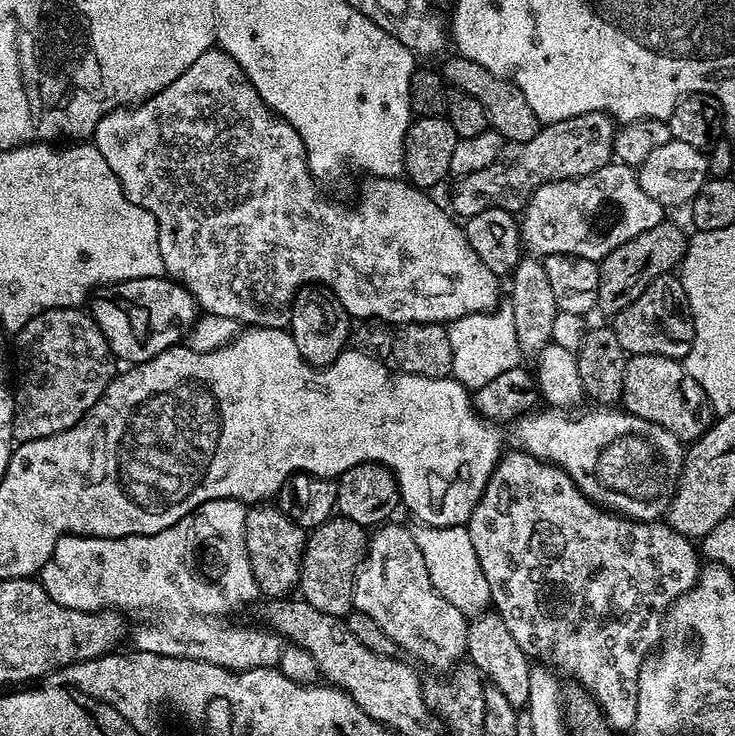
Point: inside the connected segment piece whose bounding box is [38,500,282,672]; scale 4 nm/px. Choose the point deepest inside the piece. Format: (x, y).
(179, 584)

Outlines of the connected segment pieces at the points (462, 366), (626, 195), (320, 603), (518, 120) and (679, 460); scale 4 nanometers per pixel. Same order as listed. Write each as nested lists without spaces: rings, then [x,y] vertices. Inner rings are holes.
[[[500,306],[491,312],[475,312],[447,325],[452,351],[451,375],[469,390],[486,386],[498,378],[502,370],[510,370],[521,363],[518,334],[514,334],[514,314],[511,307]]]
[[[613,162],[573,180],[555,180],[546,182],[546,186],[538,186],[518,220],[523,247],[537,258],[570,254],[599,262],[614,248],[622,246],[622,242],[630,242],[633,233],[658,226],[665,219],[666,209],[646,195],[636,173],[637,169],[631,164]],[[604,207],[621,208],[625,222],[632,224],[633,233],[626,230],[607,236],[604,232],[592,232]]]
[[[336,514],[322,526],[311,529],[304,541],[304,557],[300,563],[299,595],[322,614],[347,617],[353,611],[352,587],[356,571],[368,551],[370,536],[365,525]]]
[[[453,54],[444,65],[439,65],[438,71],[449,89],[464,92],[482,104],[488,115],[491,131],[504,137],[505,141],[521,144],[538,134],[542,126],[540,119],[534,114],[534,110],[530,110],[530,102],[522,98],[522,90],[518,90],[515,84],[490,74],[486,66],[478,66],[478,62],[470,62],[470,58],[459,54]]]
[[[551,406],[533,410],[515,421],[516,440],[520,443],[517,445],[531,456],[561,468],[575,482],[577,490],[593,504],[599,504],[601,508],[626,516],[629,520],[659,521],[667,513],[676,493],[684,465],[685,445],[673,432],[654,422],[646,422],[646,418],[632,416],[612,406],[596,406],[593,409],[593,412],[584,412],[581,416],[571,416],[568,413],[571,411]]]

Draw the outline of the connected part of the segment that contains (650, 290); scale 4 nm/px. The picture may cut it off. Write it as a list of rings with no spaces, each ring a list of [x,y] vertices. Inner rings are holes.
[[[675,275],[659,276],[630,306],[617,312],[610,327],[615,332],[622,350],[628,356],[654,354],[683,358],[694,342],[694,318],[688,311],[684,298],[684,285]]]

